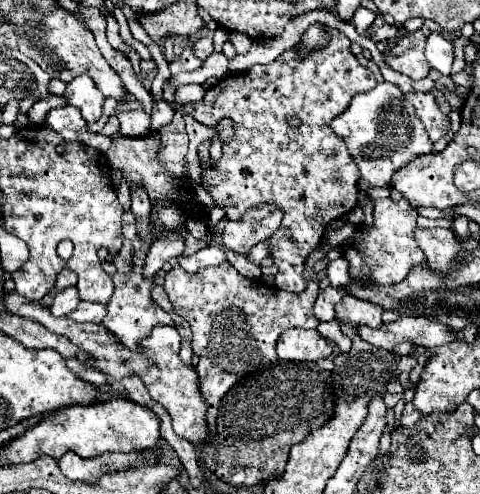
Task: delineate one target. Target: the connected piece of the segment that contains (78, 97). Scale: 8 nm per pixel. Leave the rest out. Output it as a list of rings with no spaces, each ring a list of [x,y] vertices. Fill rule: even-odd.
[[[88,76],[74,78],[66,86],[64,98],[66,98],[66,104],[72,104],[72,106],[80,108],[80,112],[82,112],[82,116],[84,116],[84,120],[88,124],[96,122],[100,118],[100,114],[102,114],[104,96]]]

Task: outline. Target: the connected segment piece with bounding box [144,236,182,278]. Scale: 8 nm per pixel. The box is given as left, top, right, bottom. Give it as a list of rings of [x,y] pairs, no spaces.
[[[170,236],[170,240],[156,240],[146,256],[146,264],[144,264],[144,274],[148,278],[152,278],[164,262],[168,262],[174,256],[182,254],[182,240],[178,240],[178,236]]]

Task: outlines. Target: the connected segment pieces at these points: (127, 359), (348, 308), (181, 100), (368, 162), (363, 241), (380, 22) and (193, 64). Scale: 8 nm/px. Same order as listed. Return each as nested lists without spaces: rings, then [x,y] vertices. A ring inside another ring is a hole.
[[[16,290],[4,294],[6,310],[24,318],[32,318],[40,324],[44,324],[44,328],[48,328],[54,334],[66,336],[72,344],[76,344],[80,350],[84,350],[92,360],[96,370],[112,376],[114,380],[122,380],[126,376],[140,376],[142,382],[146,384],[152,400],[156,400],[158,404],[162,404],[166,408],[166,412],[172,418],[172,428],[178,436],[190,440],[194,446],[200,446],[206,440],[206,404],[200,396],[198,390],[198,374],[194,368],[188,368],[180,362],[178,358],[178,350],[180,350],[180,334],[176,332],[174,326],[154,326],[150,336],[146,336],[146,340],[142,340],[142,352],[132,352],[128,348],[124,348],[120,344],[118,338],[114,338],[114,334],[104,326],[104,324],[78,324],[70,318],[56,318],[52,316],[50,308],[44,306],[40,300],[26,300],[24,296],[18,296]]]
[[[348,294],[336,304],[336,318],[340,322],[350,322],[354,326],[366,324],[370,328],[380,328],[382,326],[382,308]]]
[[[190,84],[190,86],[180,86],[176,90],[176,104],[184,106],[188,102],[196,102],[206,94],[206,88],[200,84]]]
[[[388,82],[378,84],[370,92],[356,94],[348,110],[330,122],[330,128],[336,134],[344,136],[344,142],[360,168],[362,180],[370,182],[370,186],[388,186],[396,170],[400,170],[420,154],[432,150],[432,142],[428,140],[422,122],[414,114],[412,104],[406,102],[404,94]],[[372,146],[378,148],[378,152],[382,150],[384,156],[370,156],[368,148]]]
[[[384,198],[374,200],[374,220],[372,226],[358,226],[356,232],[342,242],[340,252],[348,260],[348,274],[352,282],[374,282],[374,284],[392,284],[402,282],[412,266],[426,260],[424,252],[414,240],[416,228],[416,210],[406,204],[404,198],[398,202]]]
[[[382,16],[380,18],[376,18],[376,22],[370,26],[370,30],[372,30],[372,40],[374,42],[380,42],[380,40],[390,40],[390,38],[396,38],[398,36],[398,26],[396,24],[388,24]]]
[[[192,48],[184,50],[182,56],[178,56],[174,62],[170,62],[170,70],[172,70],[172,76],[178,74],[178,72],[192,72],[192,70],[198,70],[200,66],[204,64],[204,60],[200,60]]]

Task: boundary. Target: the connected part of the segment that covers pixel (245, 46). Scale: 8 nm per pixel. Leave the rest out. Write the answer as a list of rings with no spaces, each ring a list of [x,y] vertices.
[[[230,32],[230,42],[234,44],[234,48],[236,48],[238,54],[248,52],[250,44],[252,44],[252,40],[246,34],[240,34],[240,32]]]

